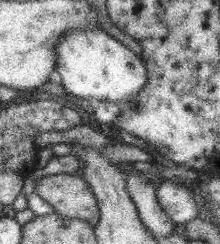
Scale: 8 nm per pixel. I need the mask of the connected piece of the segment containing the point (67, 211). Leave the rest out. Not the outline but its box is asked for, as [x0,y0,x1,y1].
[34,174,100,226]

